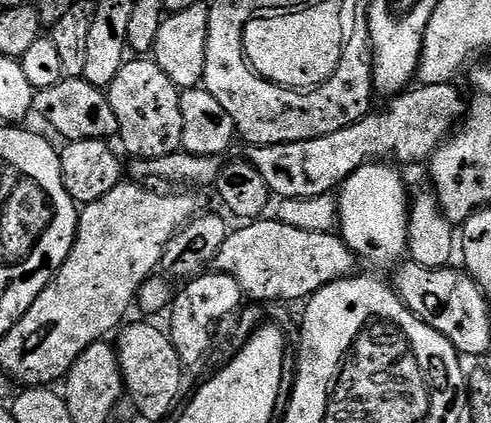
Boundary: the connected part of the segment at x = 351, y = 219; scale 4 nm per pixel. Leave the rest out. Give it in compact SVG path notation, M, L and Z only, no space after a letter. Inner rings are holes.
M388 161L367 163L359 167L339 188L338 234L361 260L395 264L405 258L410 194L403 177L395 169Z

